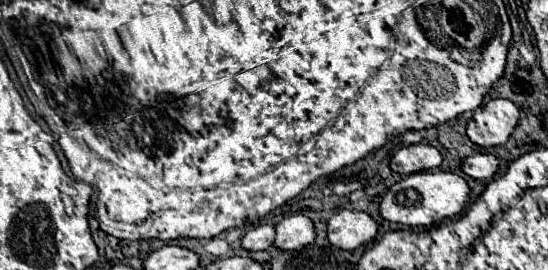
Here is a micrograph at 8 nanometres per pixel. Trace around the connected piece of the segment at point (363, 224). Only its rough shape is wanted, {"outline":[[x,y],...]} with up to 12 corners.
{"outline":[[339,210],[327,222],[335,248],[371,242],[379,224],[365,212]]}

